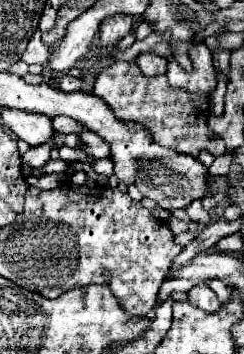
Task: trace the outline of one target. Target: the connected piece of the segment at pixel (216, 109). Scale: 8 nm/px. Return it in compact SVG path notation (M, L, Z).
M217 73L216 77L216 90L210 94L210 102L212 102L212 114L218 114L218 116L222 116L222 112L224 112L227 82L223 74Z

